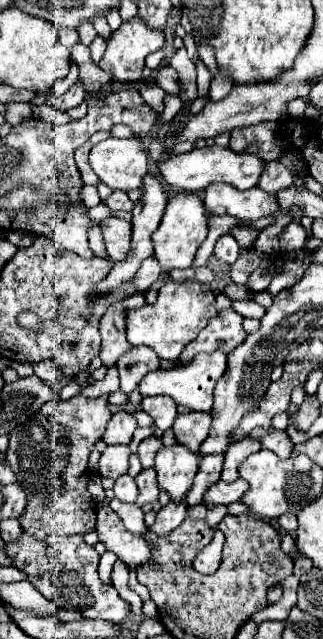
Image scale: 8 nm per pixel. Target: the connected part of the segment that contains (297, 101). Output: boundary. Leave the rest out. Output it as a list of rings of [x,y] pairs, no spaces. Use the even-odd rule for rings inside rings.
[[[294,98],[294,100],[288,102],[288,114],[292,118],[302,118],[304,110],[306,110],[306,102],[302,98]]]

